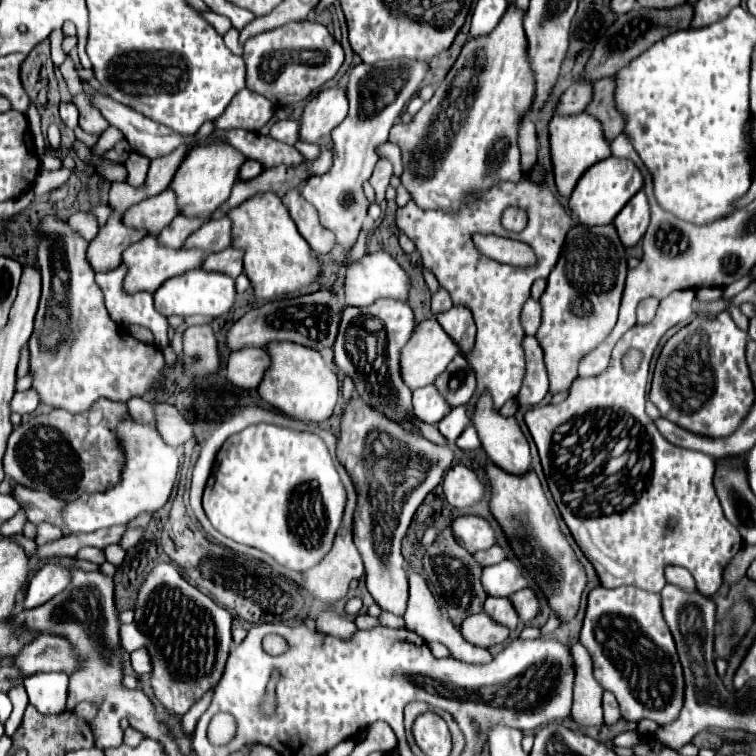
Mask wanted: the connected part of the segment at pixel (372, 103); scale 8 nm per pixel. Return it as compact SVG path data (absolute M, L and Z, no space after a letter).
M382 60L376 62L376 66L358 64L350 74L350 82L346 86L350 112L344 122L332 132L334 164L324 176L312 176L300 186L302 198L318 210L320 224L332 230L338 244L342 246L356 242L356 226L362 226L360 220L366 218L368 200L362 186L366 180L370 180L372 170L378 162L376 148L388 142L388 132L394 126L394 118L400 118L404 106L416 94L426 70L426 62Z

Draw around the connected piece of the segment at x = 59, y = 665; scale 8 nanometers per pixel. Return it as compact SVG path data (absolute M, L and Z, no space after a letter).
M42 634L34 642L26 644L16 656L14 666L24 674L60 670L70 674L78 666L76 654L70 650L70 644L64 638Z

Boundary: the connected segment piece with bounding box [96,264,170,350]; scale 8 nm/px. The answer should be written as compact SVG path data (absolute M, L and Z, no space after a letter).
M122 264L116 270L104 272L104 274L96 274L96 284L100 286L102 294L104 294L104 304L108 308L110 318L118 324L118 326L130 326L130 324L138 324L148 328L154 338L156 338L156 346L160 350L170 346L170 340L166 336L168 330L168 322L166 318L156 312L154 308L154 300L150 292L134 292L128 294L122 286L124 278L126 278L126 266Z

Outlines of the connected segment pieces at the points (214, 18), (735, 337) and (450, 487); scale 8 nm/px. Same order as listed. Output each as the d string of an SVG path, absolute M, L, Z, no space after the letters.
M204 12L202 14L214 28L216 28L216 32L220 34L220 36L224 36L226 32L228 32L228 28L230 28L230 22L224 18L224 16L218 16L218 14L214 14L214 12Z
M728 310L716 320L696 316L676 332L662 348L652 378L650 400L660 414L696 434L714 438L732 434L754 404L754 386L744 358L746 340L748 334L734 324Z
M454 464L444 478L444 496L454 508L468 508L480 502L486 494L486 482L472 470Z

